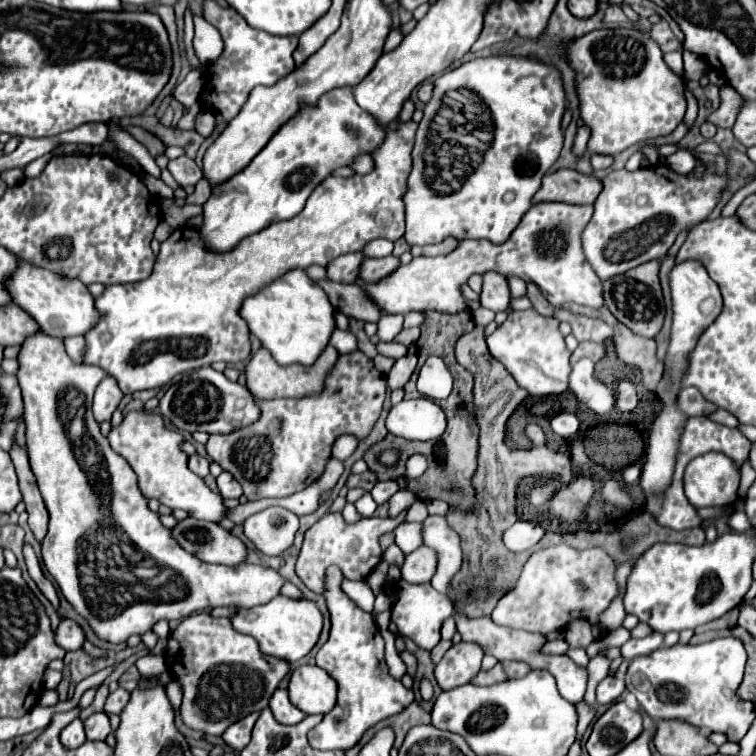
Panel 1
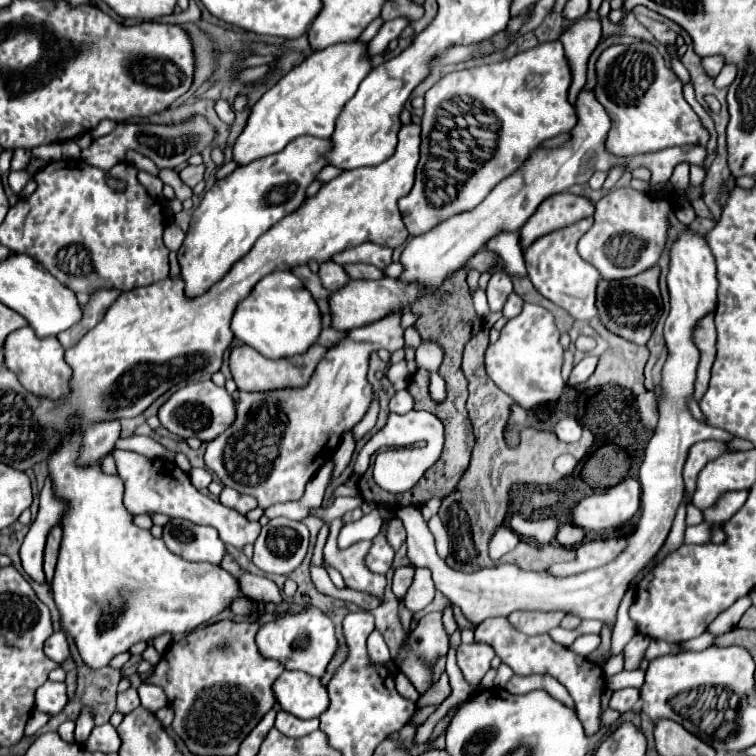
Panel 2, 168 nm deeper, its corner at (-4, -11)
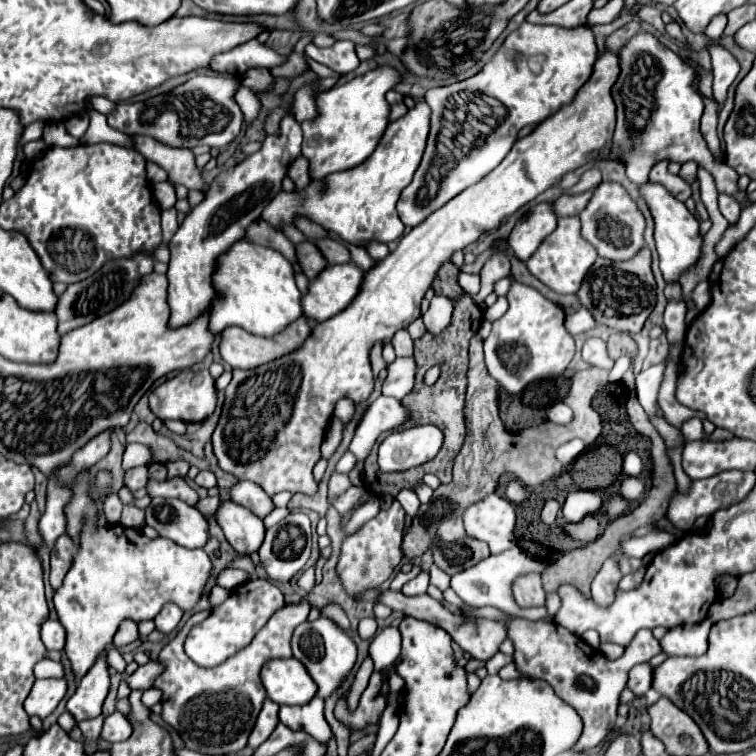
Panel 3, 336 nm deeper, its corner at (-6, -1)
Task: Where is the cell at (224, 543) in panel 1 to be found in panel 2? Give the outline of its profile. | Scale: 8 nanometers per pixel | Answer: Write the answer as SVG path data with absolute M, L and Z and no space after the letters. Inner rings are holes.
M170 519L162 529L166 547L182 559L218 565L226 555L224 543L220 543L220 537L212 527L202 527L186 519Z

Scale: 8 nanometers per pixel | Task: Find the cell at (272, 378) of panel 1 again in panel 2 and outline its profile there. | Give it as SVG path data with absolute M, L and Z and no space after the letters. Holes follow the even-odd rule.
M314 343L302 355L292 355L284 359L268 359L248 345L238 345L238 347L232 347L228 365L230 365L232 379L240 391L270 391L274 387L302 387L302 383L308 383L312 371L316 369L316 363L324 357L324 351L326 347L322 347L320 343Z

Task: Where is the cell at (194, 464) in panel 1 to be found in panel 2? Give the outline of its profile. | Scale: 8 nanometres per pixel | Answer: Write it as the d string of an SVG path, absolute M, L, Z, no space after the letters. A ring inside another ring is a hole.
M192 469L188 473L188 477L190 477L190 481L192 481L192 485L196 489L206 489L210 485L210 481L212 481L212 475L210 475L208 469Z

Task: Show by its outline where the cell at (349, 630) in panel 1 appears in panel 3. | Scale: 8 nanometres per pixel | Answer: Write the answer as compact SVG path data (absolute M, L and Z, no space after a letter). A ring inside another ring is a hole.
M374 671L368 687L360 695L360 703L354 711L348 707L348 693L336 701L334 717L350 731L362 731L368 725L376 725L388 703L388 677L384 671Z

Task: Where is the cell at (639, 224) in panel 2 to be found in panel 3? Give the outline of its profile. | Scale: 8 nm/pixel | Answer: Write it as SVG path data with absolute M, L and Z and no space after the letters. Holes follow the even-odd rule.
M600 183L588 207L580 213L582 219L582 237L594 245L600 257L610 261L628 261L634 257L644 243L646 219L636 207L636 201L626 193L620 183Z

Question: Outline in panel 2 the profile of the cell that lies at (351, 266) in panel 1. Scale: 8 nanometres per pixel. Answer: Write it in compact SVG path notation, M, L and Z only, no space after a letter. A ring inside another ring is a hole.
M332 261L320 263L318 277L320 277L324 289L328 289L328 291L338 291L338 287L342 287L342 283L348 283L348 277L344 275L344 267L336 265Z

